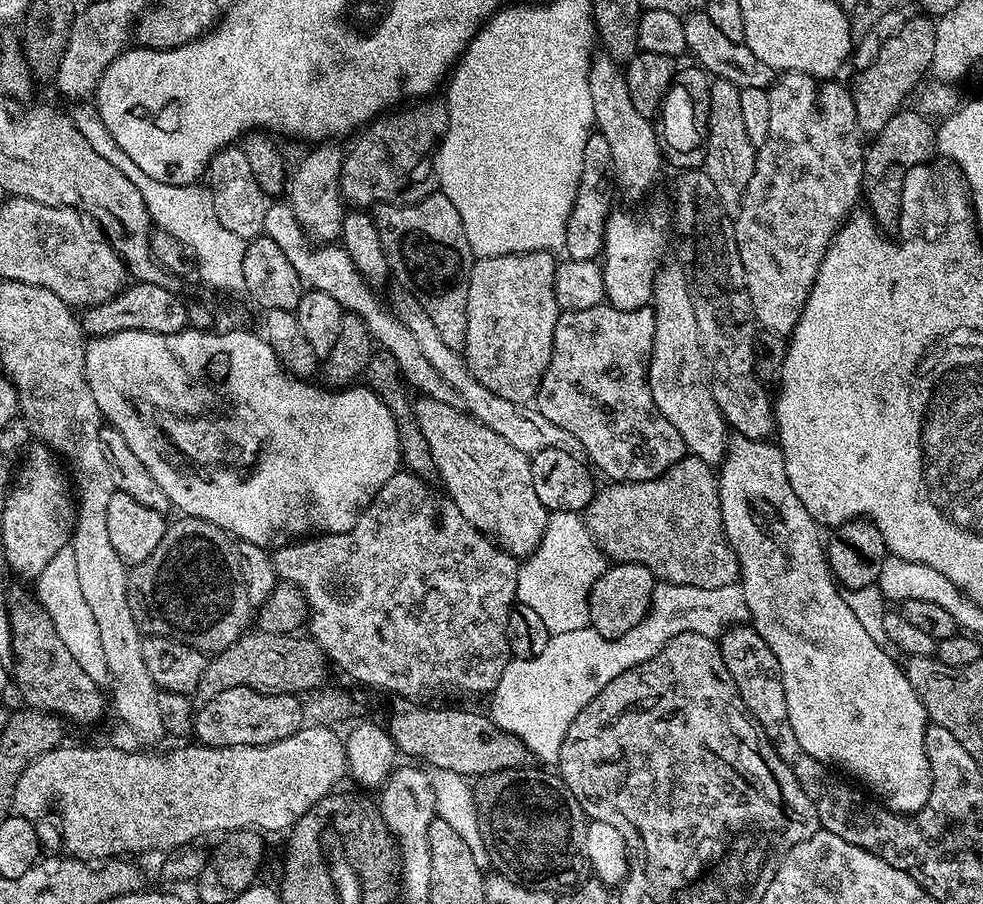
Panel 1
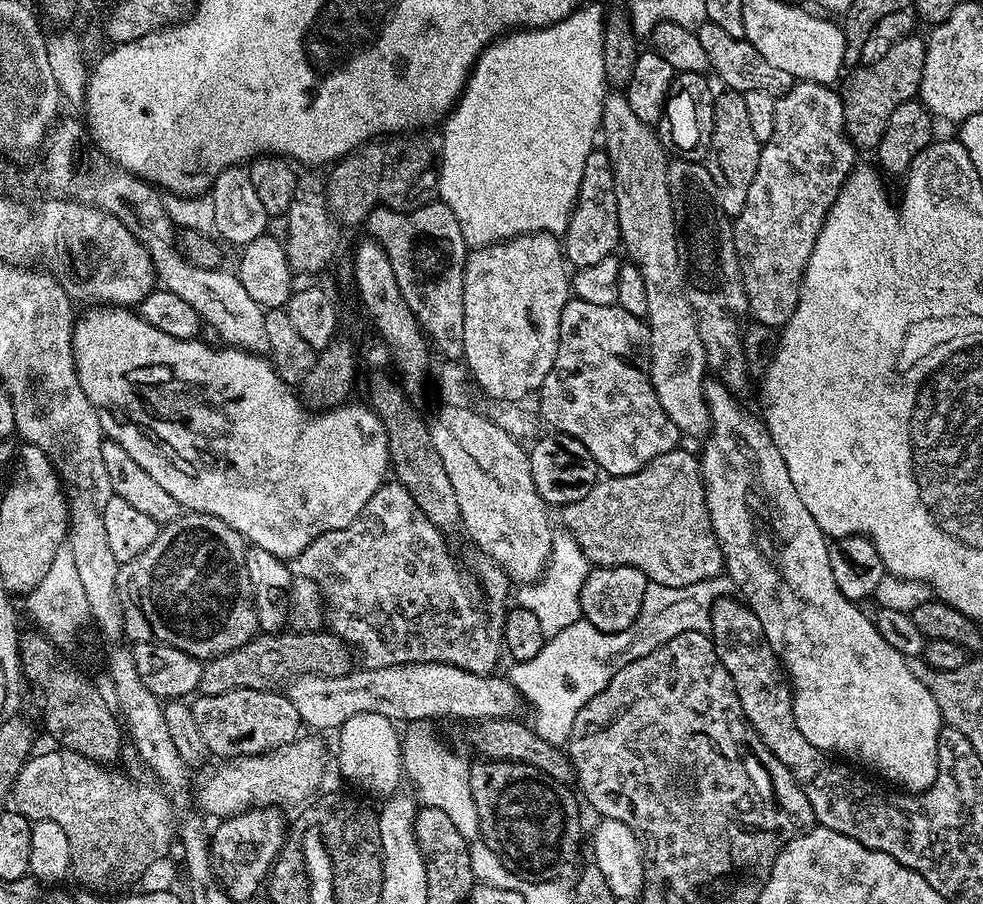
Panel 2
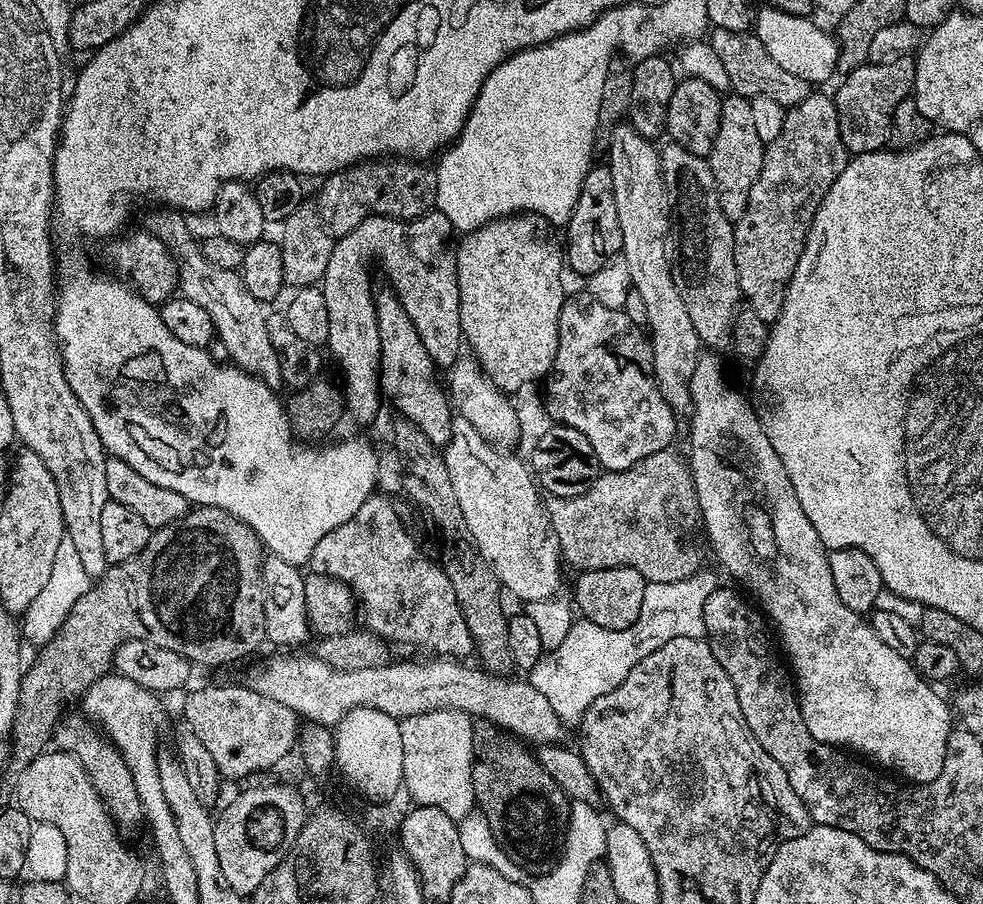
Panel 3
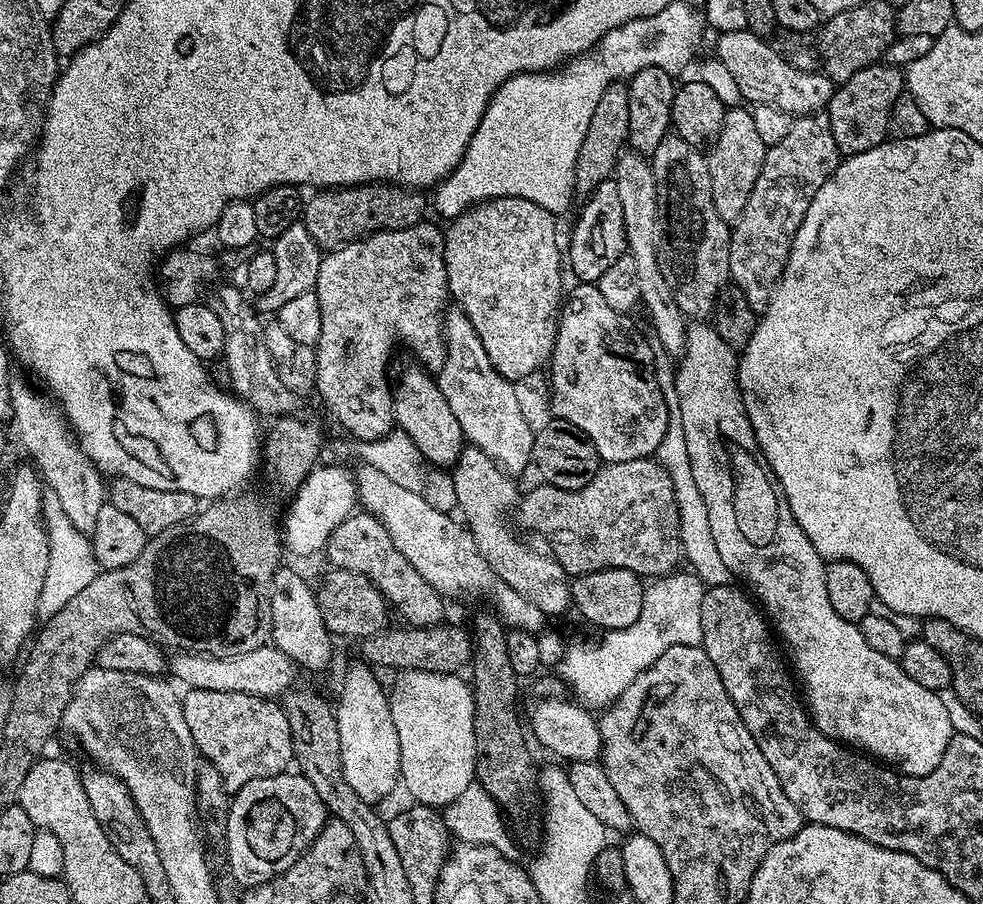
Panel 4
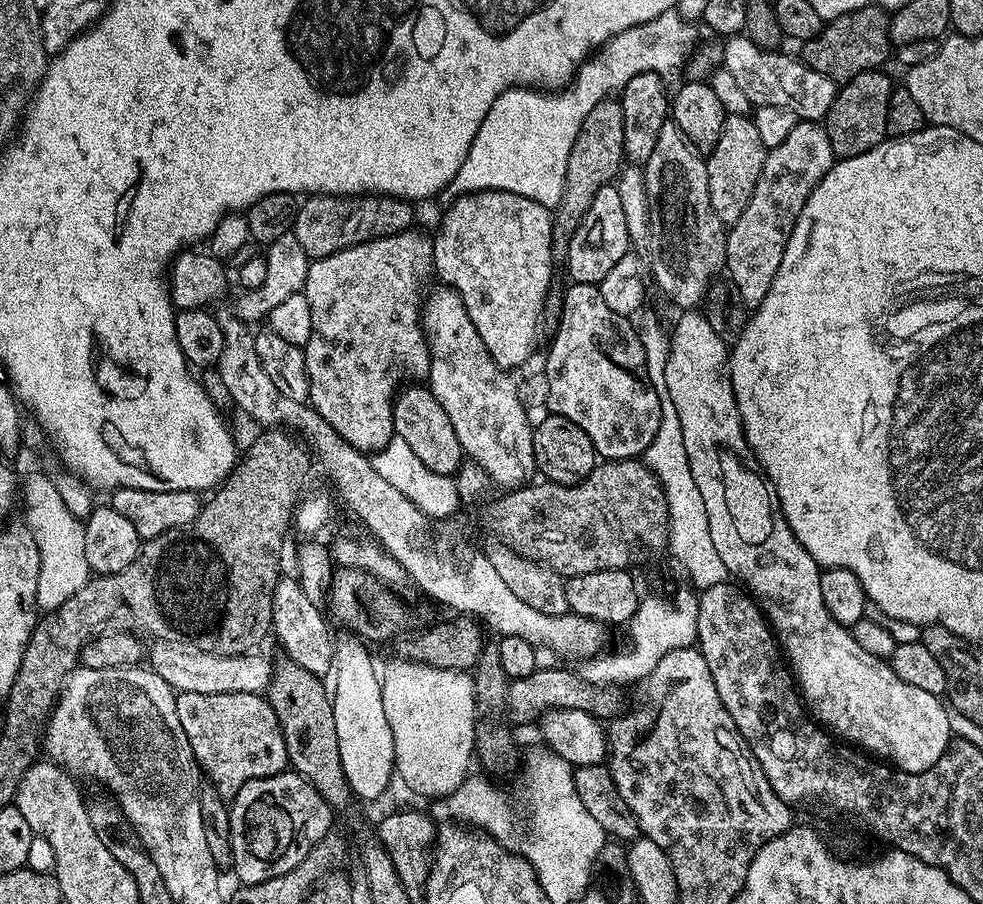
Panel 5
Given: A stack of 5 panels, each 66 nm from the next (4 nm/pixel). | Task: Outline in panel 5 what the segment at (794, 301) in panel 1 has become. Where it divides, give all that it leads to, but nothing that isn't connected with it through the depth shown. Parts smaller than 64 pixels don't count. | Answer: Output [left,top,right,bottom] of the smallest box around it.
[726,119,833,306]

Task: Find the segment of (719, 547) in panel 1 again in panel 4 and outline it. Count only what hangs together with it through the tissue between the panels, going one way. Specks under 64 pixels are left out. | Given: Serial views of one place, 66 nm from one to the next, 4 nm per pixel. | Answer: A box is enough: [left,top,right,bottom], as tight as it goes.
[518,458,682,578]

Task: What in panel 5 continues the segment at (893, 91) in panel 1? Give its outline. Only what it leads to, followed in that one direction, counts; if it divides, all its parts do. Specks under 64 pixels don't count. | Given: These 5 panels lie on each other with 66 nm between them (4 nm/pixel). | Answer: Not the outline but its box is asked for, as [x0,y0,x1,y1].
[822,70,894,160]

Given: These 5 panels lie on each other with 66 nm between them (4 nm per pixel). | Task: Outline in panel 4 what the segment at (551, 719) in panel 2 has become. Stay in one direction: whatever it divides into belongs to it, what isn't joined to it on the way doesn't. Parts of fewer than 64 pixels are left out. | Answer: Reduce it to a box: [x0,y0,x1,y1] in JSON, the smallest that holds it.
[558,570,705,710]

